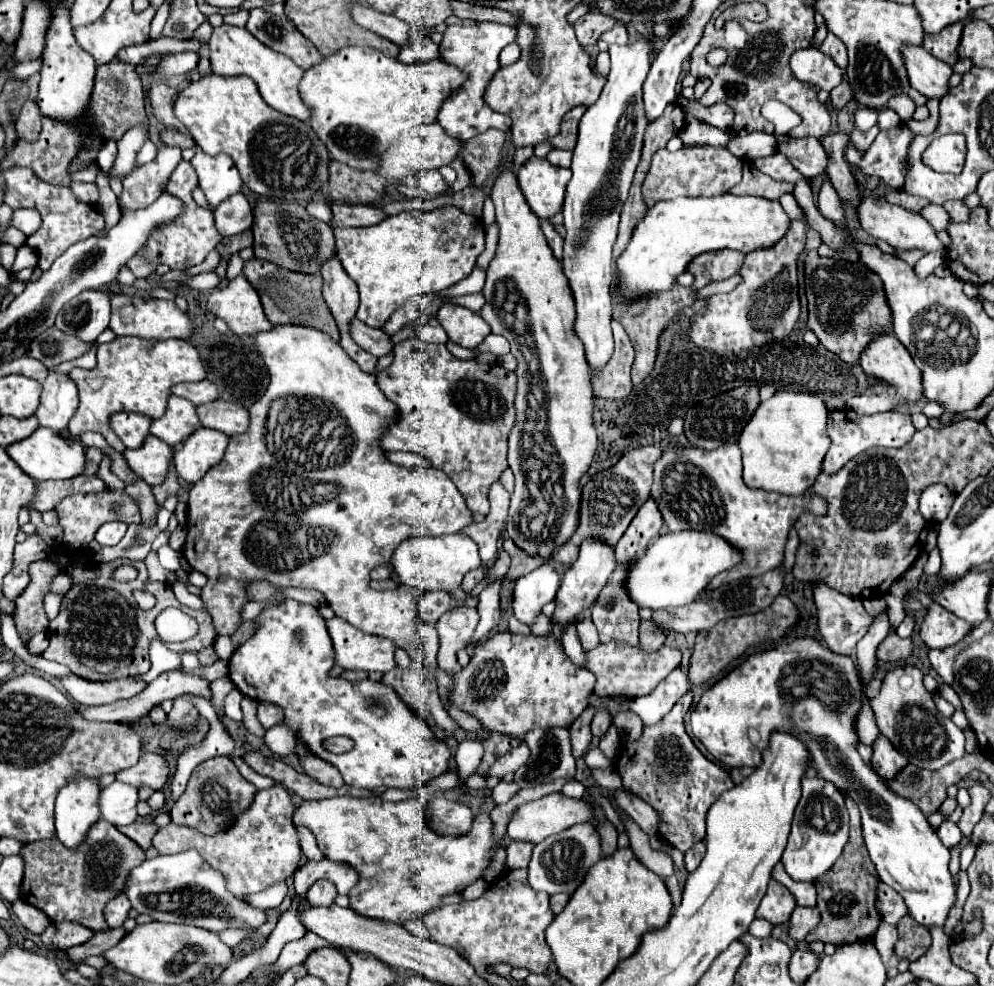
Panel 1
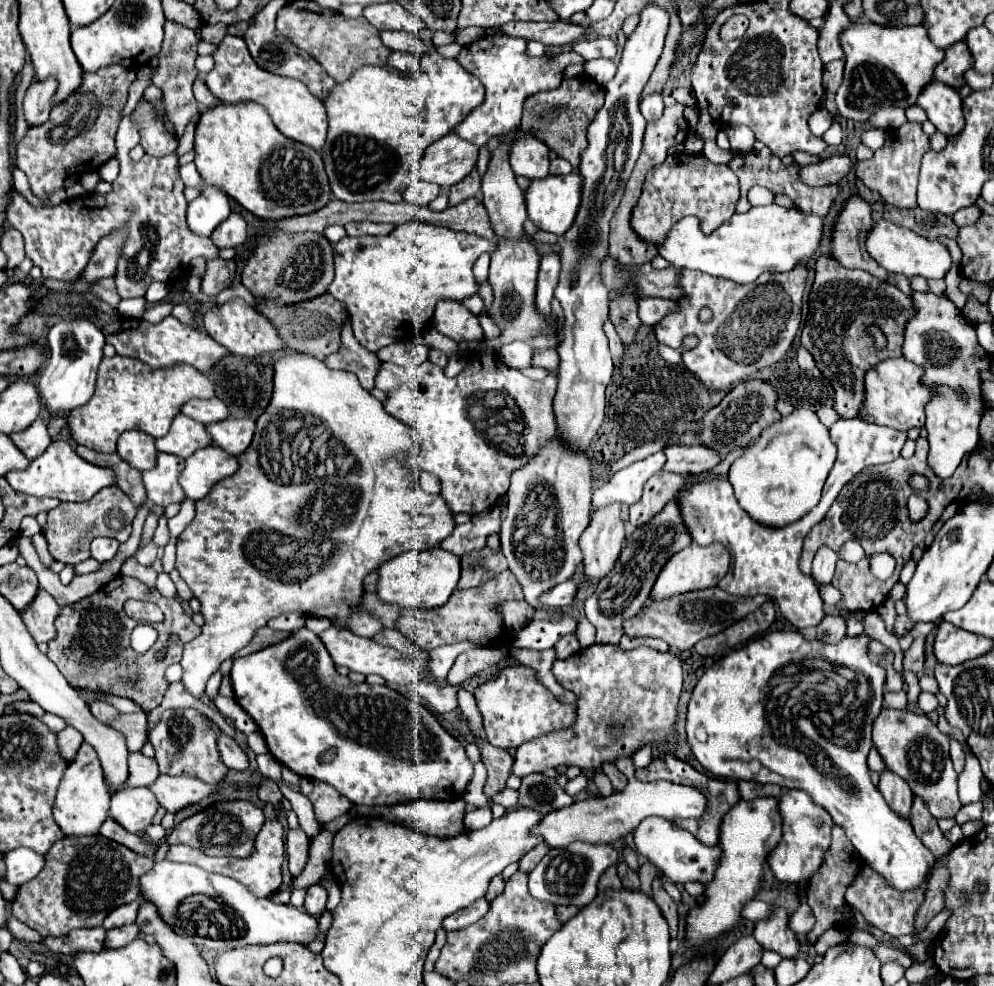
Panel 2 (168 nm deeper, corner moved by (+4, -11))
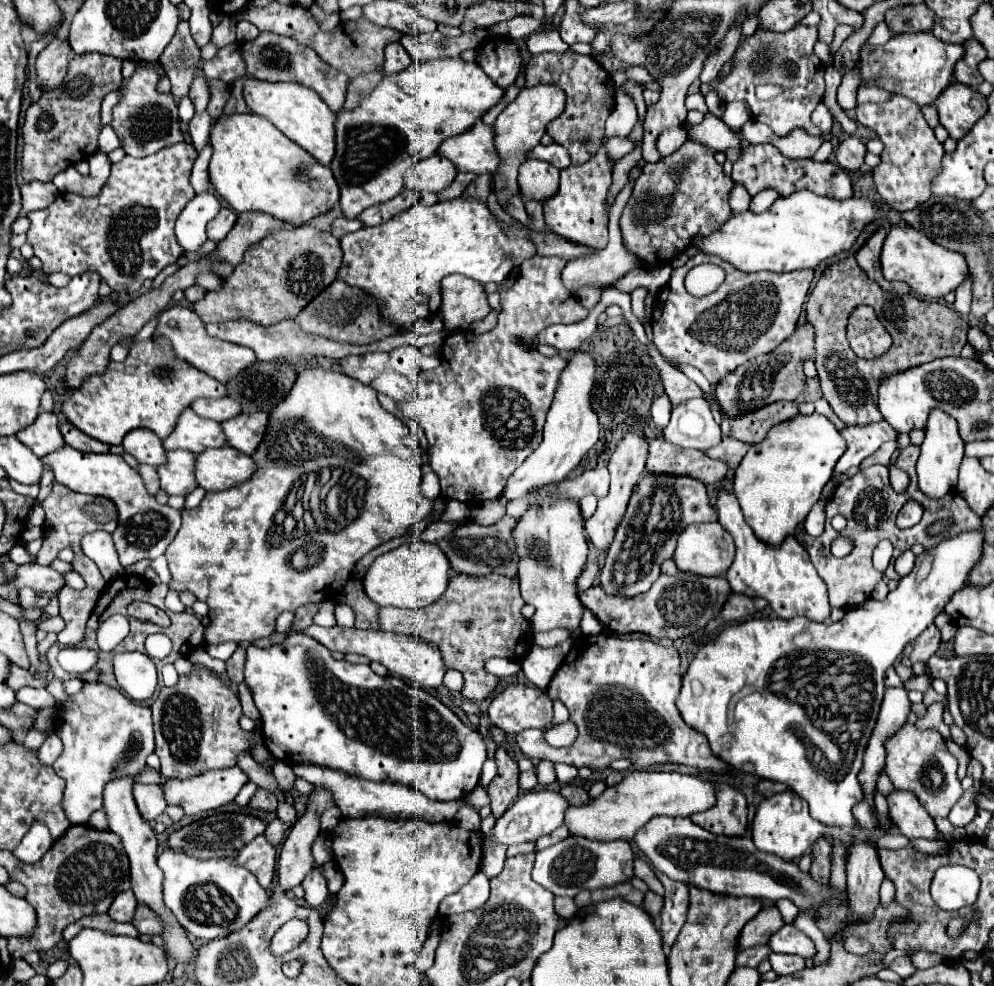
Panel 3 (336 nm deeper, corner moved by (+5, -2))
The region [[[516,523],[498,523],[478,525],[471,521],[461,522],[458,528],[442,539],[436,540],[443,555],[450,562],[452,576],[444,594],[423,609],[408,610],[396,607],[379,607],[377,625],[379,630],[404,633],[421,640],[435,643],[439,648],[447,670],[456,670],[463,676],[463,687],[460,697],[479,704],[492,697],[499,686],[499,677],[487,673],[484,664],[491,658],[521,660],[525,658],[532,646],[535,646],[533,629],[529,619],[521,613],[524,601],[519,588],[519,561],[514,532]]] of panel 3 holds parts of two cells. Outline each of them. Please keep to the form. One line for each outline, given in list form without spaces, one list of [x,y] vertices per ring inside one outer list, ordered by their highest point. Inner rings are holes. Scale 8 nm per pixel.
[[[471,521],[461,522],[458,528],[442,539],[436,540],[443,555],[450,562],[452,574],[485,576],[488,574],[504,575],[511,579],[519,579],[519,561],[514,532],[516,523],[498,523],[494,525],[478,525]]]
[[[452,574],[444,594],[435,603],[416,610],[379,607],[377,625],[382,631],[404,633],[435,643],[447,670],[456,670],[463,676],[460,697],[478,705],[500,687],[500,678],[484,668],[486,661],[491,658],[520,661],[535,646],[530,620],[521,613],[523,606],[519,579],[498,574],[479,577]]]

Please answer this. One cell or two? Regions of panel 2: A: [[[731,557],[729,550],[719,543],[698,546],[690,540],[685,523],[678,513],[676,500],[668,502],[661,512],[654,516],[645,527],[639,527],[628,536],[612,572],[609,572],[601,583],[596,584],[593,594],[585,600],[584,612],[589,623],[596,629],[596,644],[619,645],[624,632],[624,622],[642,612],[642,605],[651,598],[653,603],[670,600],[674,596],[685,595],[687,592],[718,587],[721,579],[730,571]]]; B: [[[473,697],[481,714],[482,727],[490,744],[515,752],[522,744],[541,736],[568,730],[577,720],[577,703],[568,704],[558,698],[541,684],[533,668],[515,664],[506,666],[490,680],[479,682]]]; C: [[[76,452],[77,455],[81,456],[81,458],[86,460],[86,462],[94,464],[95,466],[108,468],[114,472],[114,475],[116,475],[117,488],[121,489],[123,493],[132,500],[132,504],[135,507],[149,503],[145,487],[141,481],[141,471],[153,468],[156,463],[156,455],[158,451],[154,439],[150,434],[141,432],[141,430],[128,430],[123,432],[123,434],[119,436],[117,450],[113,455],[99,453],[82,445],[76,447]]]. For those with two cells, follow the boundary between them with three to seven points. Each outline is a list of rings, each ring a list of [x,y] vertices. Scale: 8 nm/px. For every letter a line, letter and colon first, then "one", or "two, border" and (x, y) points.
A: two, border (691, 543), (677, 551), (663, 564), (649, 589), (649, 597)
B: one
C: two, border (115, 453), (128, 463), (140, 471)

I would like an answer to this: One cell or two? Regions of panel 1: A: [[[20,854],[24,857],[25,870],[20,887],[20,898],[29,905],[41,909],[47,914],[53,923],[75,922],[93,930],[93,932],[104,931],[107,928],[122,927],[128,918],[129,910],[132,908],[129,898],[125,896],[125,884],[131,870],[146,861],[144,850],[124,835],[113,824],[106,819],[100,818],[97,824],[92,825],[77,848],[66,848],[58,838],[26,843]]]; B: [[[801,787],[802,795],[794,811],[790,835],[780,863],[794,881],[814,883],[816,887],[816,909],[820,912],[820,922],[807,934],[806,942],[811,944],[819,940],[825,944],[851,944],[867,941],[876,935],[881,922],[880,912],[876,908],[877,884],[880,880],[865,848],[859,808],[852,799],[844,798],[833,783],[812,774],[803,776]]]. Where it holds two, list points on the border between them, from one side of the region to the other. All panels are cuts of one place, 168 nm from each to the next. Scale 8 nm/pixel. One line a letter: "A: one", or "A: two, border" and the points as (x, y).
A: two, border (123, 894), (119, 893), (114, 896), (103, 909), (103, 917), (108, 927)
B: two, border (845, 798), (844, 806), (849, 817), (846, 843), (831, 867), (814, 882)

